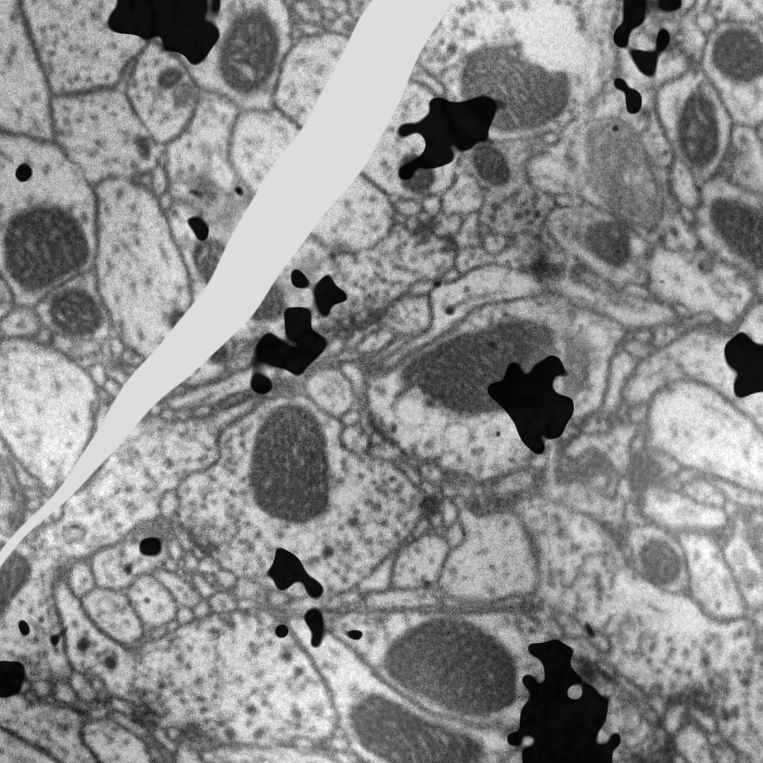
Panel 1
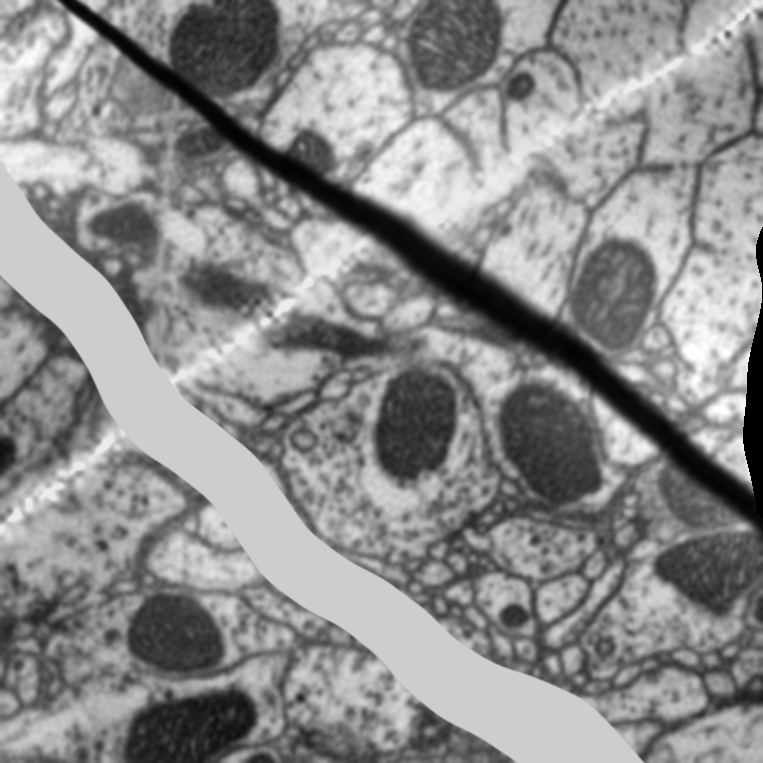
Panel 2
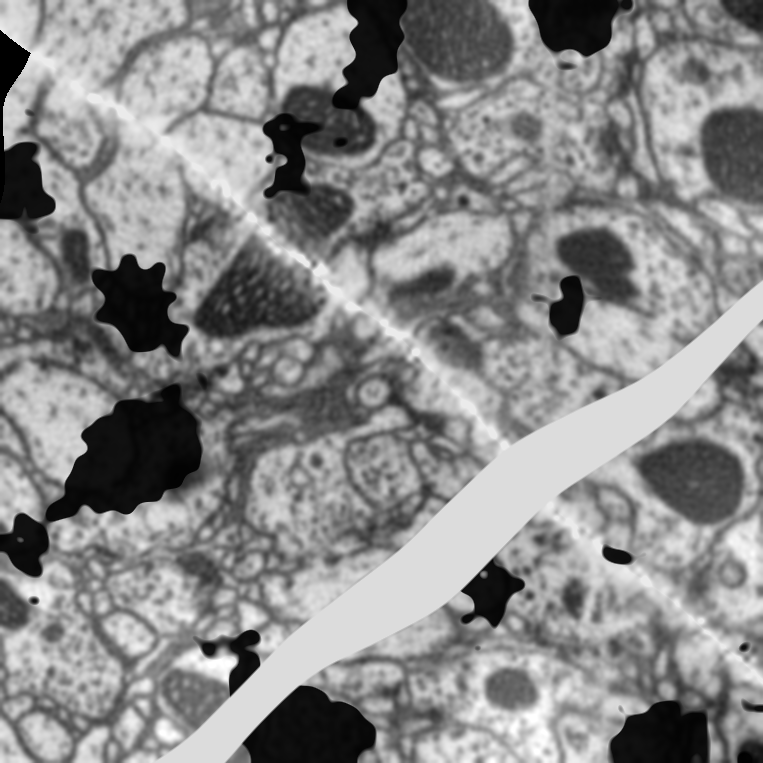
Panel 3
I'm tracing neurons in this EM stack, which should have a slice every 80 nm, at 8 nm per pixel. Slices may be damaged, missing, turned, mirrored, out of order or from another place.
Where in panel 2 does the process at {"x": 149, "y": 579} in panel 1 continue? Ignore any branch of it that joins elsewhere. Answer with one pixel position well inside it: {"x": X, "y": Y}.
{"x": 505, "y": 598}

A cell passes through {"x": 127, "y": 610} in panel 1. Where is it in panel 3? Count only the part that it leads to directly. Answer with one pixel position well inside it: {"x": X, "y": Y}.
{"x": 122, "y": 629}

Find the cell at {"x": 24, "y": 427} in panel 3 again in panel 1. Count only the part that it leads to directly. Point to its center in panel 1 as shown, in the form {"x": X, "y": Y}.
{"x": 41, "y": 405}

